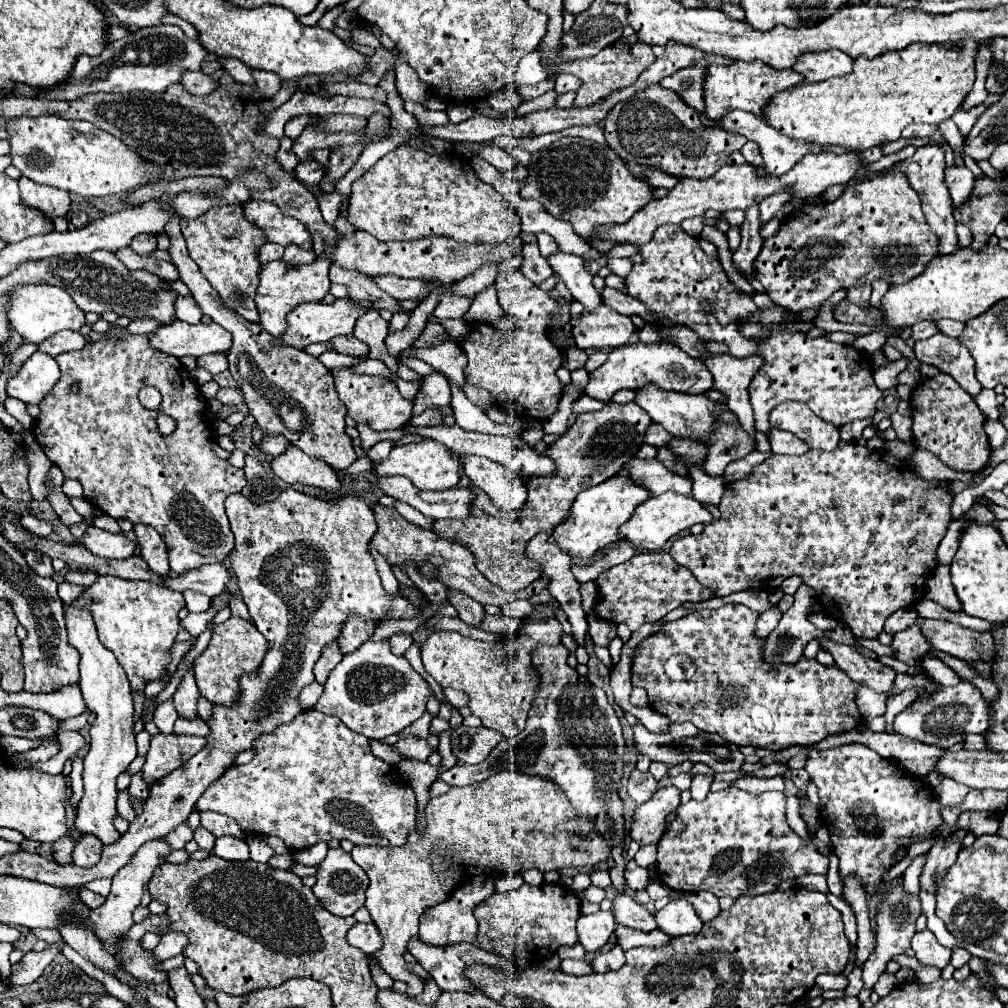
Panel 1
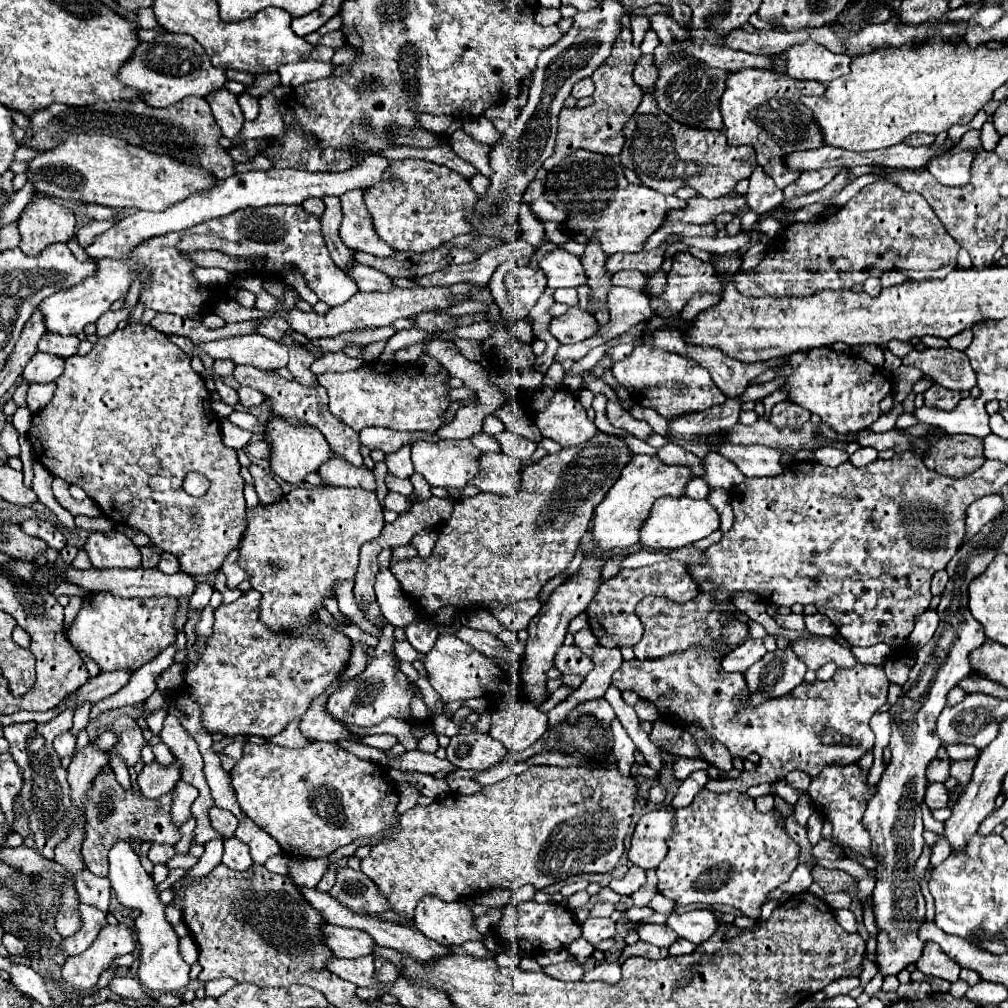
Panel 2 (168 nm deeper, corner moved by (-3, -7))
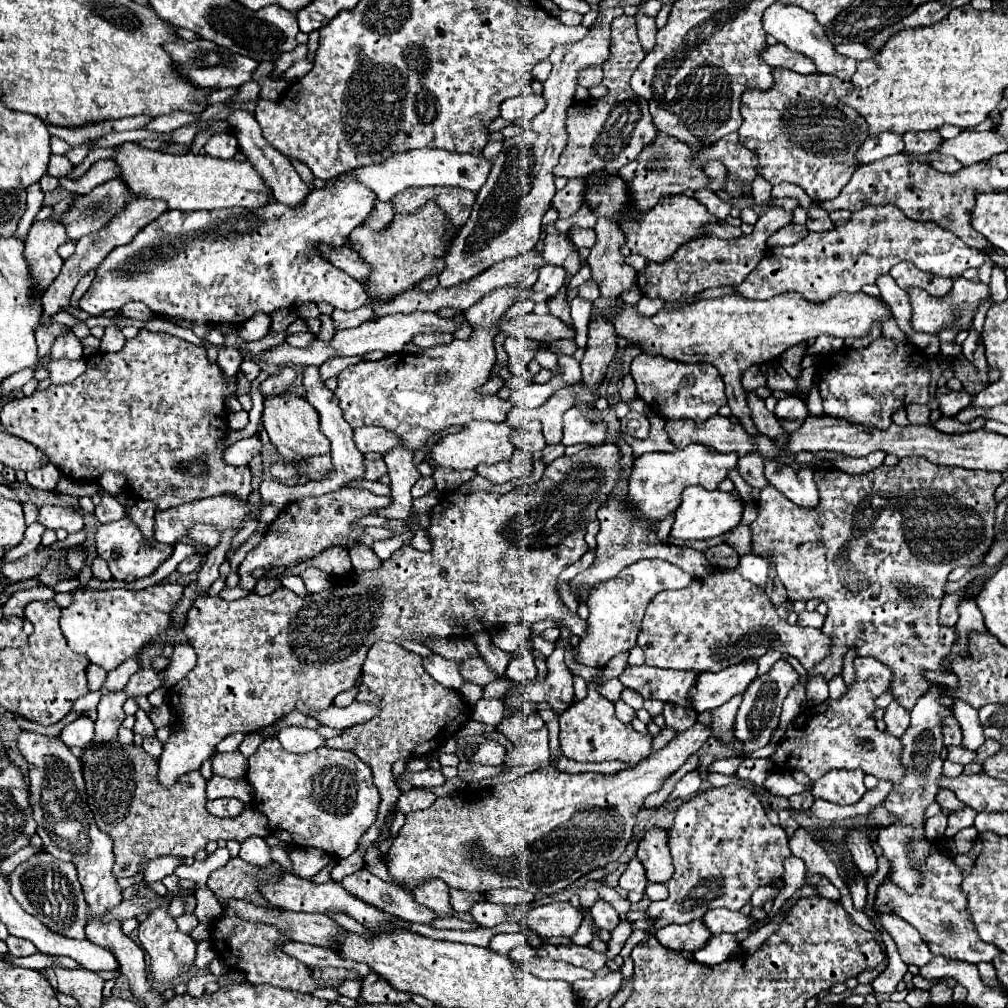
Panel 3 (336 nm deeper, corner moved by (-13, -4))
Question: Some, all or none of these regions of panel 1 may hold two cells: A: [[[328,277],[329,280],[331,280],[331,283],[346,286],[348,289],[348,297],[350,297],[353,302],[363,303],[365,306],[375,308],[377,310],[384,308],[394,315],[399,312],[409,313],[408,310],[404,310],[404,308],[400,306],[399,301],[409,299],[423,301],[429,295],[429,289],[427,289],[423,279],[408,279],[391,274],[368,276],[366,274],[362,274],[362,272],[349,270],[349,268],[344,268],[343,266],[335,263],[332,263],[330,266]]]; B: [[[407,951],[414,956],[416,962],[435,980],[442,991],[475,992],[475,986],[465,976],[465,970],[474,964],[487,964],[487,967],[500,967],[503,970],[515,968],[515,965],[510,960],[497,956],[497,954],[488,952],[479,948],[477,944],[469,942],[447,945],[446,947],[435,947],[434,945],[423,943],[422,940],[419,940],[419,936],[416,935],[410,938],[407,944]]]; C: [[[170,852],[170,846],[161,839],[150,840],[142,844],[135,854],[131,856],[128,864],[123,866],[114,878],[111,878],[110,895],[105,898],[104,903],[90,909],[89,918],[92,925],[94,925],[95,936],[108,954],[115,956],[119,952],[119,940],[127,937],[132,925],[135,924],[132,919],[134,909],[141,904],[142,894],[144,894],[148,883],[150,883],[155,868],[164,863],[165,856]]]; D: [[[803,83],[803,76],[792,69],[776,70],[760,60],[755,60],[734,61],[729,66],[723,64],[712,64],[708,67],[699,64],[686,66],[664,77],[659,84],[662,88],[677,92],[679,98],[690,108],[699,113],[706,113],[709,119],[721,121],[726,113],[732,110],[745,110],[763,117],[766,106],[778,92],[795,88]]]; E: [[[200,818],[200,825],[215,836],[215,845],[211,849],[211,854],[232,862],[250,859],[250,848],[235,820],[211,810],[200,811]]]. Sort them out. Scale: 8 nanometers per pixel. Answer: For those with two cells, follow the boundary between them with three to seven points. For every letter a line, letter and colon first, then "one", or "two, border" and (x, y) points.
A: two, border (371, 276), (370, 278), (379, 287), (398, 301)
B: one
C: one
D: two, border (707, 67), (705, 80), (702, 85), (702, 102), (705, 105), (705, 112)
E: two, border (243, 836), (236, 837), (228, 834), (215, 839)

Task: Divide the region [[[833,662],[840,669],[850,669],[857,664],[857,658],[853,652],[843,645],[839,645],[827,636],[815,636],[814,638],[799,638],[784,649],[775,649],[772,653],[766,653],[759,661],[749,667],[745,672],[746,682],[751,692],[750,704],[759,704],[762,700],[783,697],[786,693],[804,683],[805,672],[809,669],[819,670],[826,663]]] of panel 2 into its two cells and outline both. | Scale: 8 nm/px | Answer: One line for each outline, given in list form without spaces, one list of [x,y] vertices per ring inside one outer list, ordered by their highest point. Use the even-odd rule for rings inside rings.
[[[827,636],[799,638],[790,642],[790,646],[796,651],[796,655],[800,656],[808,670],[817,671],[829,662],[833,662],[834,666],[840,669],[850,669],[858,662],[849,648],[839,645]]]
[[[790,645],[784,649],[775,649],[772,653],[767,652],[745,672],[751,692],[750,704],[783,697],[800,683],[804,683],[807,670],[805,663]]]

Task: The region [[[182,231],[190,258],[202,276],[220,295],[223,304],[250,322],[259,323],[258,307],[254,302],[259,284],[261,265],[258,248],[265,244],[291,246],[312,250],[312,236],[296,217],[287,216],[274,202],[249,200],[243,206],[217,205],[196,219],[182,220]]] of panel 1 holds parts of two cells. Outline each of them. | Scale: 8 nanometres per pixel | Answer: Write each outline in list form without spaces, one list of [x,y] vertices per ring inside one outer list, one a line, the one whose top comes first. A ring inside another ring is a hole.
[[[249,200],[242,206],[248,222],[264,232],[267,244],[291,246],[294,244],[303,250],[312,250],[312,236],[306,226],[296,217],[287,216],[274,202],[266,200]]]
[[[217,205],[200,218],[185,218],[182,220],[182,231],[190,258],[200,268],[205,280],[220,295],[223,304],[243,319],[259,323],[254,298],[261,271],[258,248],[267,244],[264,232],[246,220],[242,206],[238,205]]]

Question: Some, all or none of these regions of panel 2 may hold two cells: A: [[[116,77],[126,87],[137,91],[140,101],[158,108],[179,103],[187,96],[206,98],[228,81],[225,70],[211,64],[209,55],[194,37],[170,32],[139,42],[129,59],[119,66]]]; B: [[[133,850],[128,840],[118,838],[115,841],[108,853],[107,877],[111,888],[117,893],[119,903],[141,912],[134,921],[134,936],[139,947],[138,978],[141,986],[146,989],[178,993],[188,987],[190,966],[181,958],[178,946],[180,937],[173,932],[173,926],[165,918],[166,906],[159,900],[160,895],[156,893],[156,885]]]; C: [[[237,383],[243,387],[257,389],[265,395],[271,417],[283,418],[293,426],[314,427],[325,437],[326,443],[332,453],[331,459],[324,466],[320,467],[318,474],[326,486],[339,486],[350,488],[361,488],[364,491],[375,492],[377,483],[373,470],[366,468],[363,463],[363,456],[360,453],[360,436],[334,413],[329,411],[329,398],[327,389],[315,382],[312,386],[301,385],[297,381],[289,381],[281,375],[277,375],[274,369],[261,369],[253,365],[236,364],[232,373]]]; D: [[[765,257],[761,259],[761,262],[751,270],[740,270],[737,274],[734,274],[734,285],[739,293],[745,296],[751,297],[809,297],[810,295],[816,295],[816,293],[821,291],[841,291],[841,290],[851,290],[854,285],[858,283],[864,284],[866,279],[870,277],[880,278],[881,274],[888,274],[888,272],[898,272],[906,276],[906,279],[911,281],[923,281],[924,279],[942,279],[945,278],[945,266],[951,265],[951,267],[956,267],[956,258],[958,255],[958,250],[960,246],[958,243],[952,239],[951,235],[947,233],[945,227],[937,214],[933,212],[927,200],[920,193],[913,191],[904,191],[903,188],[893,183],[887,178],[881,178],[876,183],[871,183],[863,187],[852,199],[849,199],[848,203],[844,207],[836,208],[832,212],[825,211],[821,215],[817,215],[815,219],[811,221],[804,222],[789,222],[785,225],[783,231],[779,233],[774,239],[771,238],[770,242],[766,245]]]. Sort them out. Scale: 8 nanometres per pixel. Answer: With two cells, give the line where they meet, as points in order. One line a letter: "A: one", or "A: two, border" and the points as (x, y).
A: one
B: one
C: two, border (333, 454), (353, 465), (365, 467)
D: one

